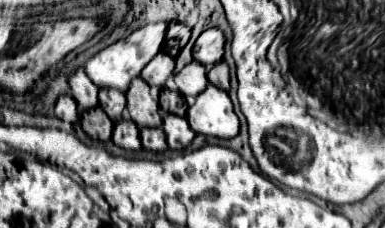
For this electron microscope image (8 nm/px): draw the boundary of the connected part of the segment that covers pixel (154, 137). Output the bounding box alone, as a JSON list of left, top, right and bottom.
[141,128,167,152]

